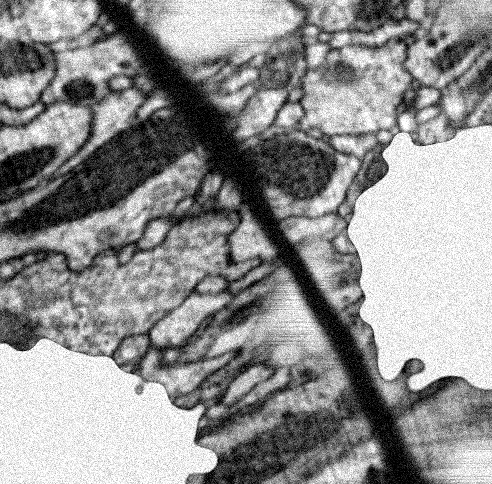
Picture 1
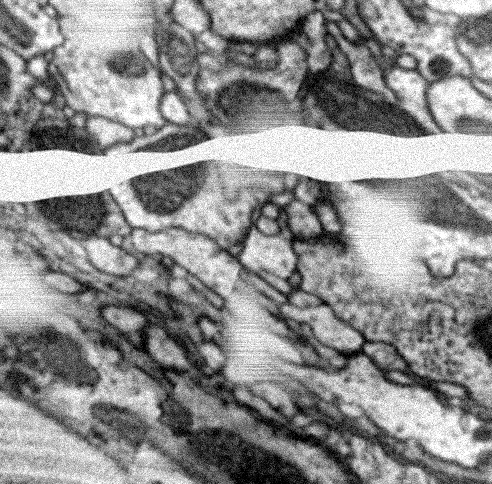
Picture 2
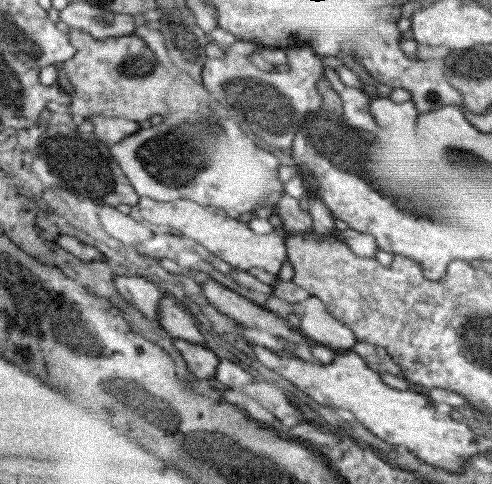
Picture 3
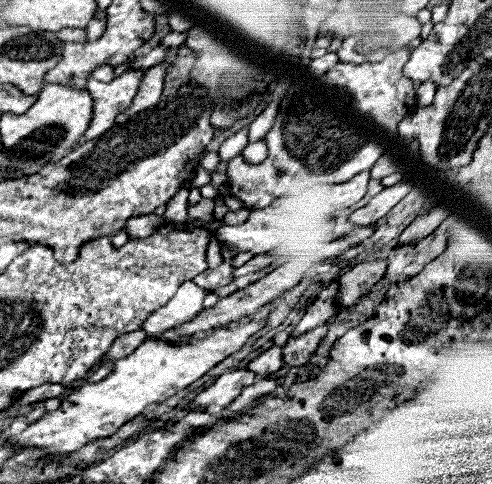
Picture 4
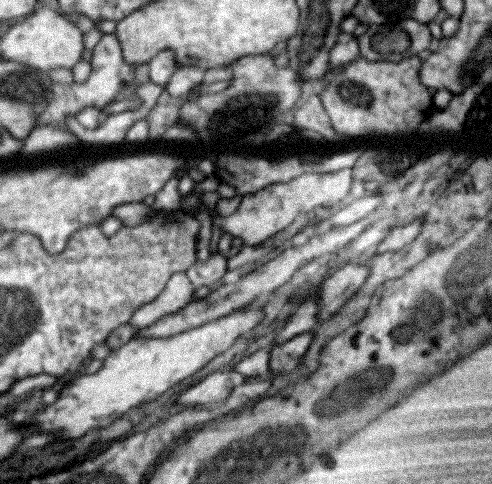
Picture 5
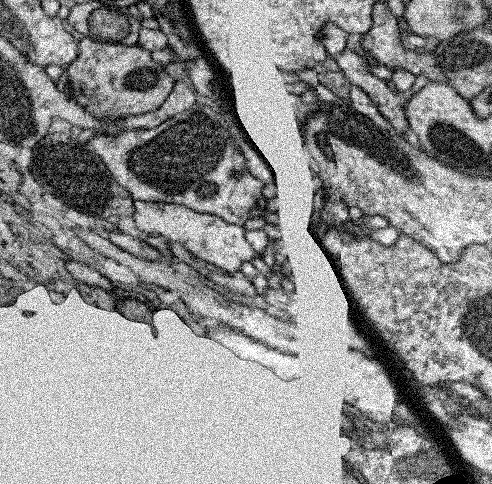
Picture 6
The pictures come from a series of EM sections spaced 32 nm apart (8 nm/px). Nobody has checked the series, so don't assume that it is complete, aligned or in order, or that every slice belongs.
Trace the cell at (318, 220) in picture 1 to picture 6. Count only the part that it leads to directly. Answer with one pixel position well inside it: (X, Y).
(208, 237)

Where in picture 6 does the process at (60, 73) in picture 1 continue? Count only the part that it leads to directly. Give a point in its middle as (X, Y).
(383, 42)

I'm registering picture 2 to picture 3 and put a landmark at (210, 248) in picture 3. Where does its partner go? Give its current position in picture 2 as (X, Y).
(202, 277)

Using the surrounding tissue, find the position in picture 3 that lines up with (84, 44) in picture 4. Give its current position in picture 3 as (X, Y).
(420, 62)

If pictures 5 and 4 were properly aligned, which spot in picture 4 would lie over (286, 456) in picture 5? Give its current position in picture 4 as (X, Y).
(293, 454)

